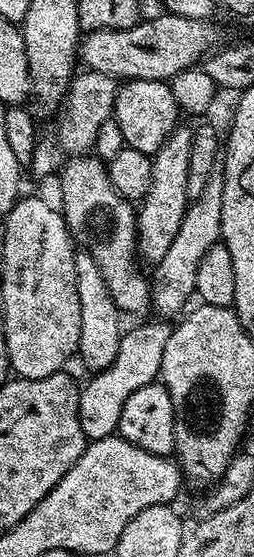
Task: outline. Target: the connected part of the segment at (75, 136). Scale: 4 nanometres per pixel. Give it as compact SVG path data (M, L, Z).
M84 69L81 72L81 75L80 72L73 74L72 84L68 86L68 94L59 104L60 120L56 123L56 143L41 142L36 148L30 164L30 170L36 175L55 176L62 163L60 151L65 151L65 156L68 157L91 152L96 142L98 129L107 119L112 118L118 80L97 71Z

